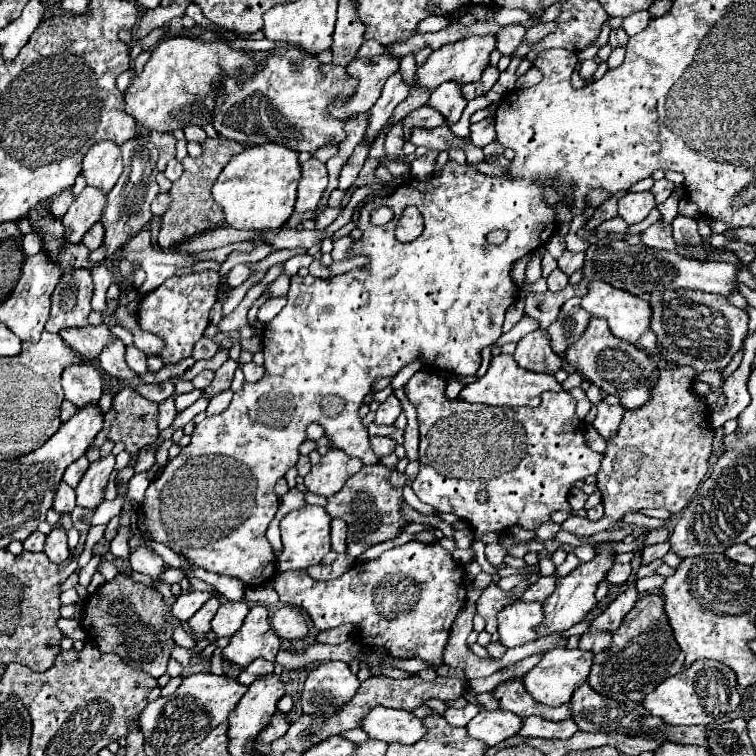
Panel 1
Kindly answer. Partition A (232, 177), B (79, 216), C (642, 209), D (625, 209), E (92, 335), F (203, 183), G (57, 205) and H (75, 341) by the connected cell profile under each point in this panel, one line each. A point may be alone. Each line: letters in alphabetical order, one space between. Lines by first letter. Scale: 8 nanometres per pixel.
A
B
C D
E H
F
G

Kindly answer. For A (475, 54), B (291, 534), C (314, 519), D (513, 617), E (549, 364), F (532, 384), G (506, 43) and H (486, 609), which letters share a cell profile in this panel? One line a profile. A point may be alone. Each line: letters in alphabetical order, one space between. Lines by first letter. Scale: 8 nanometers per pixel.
A
B C
D
E
F
G
H

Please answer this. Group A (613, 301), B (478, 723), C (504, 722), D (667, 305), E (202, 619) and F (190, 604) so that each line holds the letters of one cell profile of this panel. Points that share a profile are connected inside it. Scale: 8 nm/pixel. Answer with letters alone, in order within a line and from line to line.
A
B C
D
E
F

